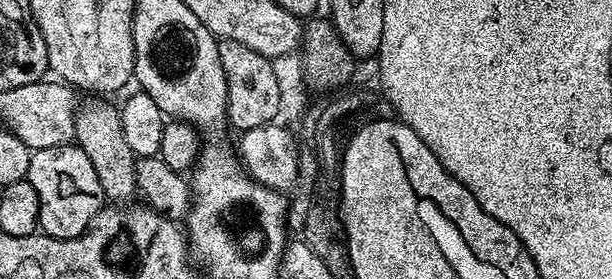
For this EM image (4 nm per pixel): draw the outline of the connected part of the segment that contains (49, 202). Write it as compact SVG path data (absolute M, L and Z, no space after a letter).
M75 144L33 151L27 180L39 192L39 230L49 238L78 238L92 227L95 216L107 202L87 152Z

